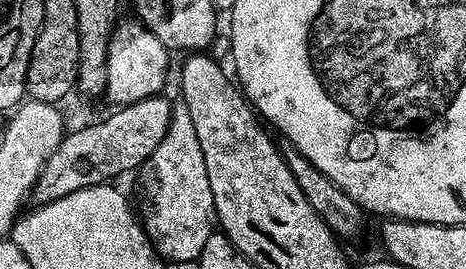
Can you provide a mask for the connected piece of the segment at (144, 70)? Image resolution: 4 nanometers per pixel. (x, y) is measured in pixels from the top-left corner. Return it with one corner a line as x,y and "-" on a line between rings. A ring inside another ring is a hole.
132,20
120,21
109,40
109,52
107,53
107,89
105,98
112,103
112,107
128,106
137,100
145,100
155,95
164,93
163,85
167,82
167,57
169,51
153,32
146,29
142,22

